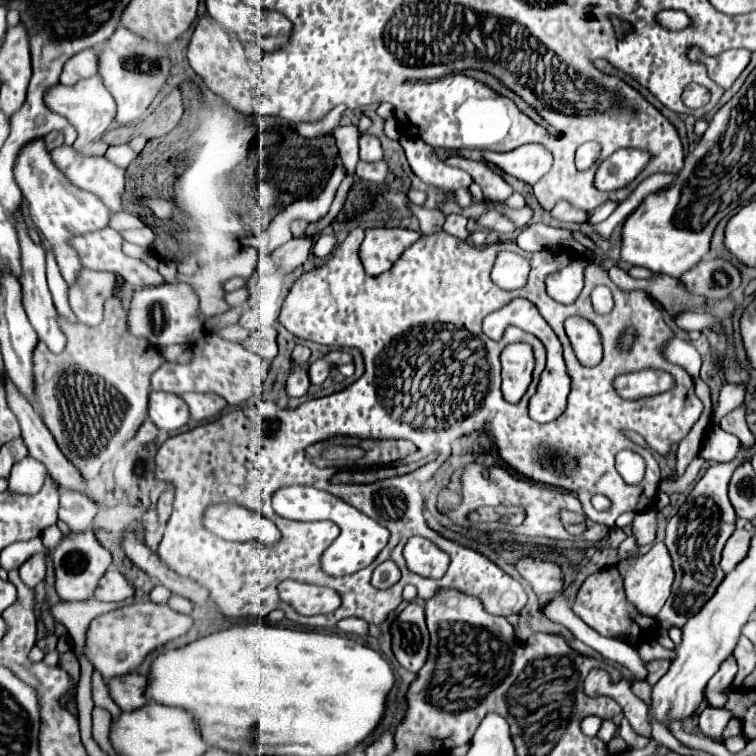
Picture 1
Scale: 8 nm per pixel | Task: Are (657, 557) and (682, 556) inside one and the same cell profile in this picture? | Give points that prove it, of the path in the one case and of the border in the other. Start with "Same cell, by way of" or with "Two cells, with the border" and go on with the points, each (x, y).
Two cells, with the border (656, 617), (668, 600), (672, 583), (675, 579), (673, 561), (664, 542)

